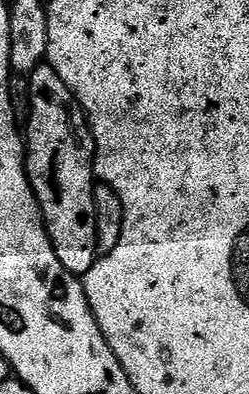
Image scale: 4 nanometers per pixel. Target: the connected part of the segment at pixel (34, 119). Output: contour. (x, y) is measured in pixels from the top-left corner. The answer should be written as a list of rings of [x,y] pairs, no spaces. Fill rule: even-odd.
[[[49,64],[37,66],[28,76],[30,82],[30,119],[27,120],[26,126],[24,122],[24,149],[26,151],[26,175],[34,189],[34,195],[38,201],[38,207],[42,210],[42,222],[46,226],[46,231],[50,237],[50,242],[54,245],[56,256],[60,260],[60,264],[64,264],[64,268],[70,274],[84,275],[89,272],[94,263],[98,261],[100,255],[98,245],[96,244],[96,204],[94,203],[94,188],[96,185],[96,175],[94,173],[94,135],[90,133],[90,123],[86,121],[86,114],[82,111],[81,104],[74,99],[74,93],[68,88],[68,84],[64,84],[64,80],[60,80],[60,76],[56,76],[56,72]]]

